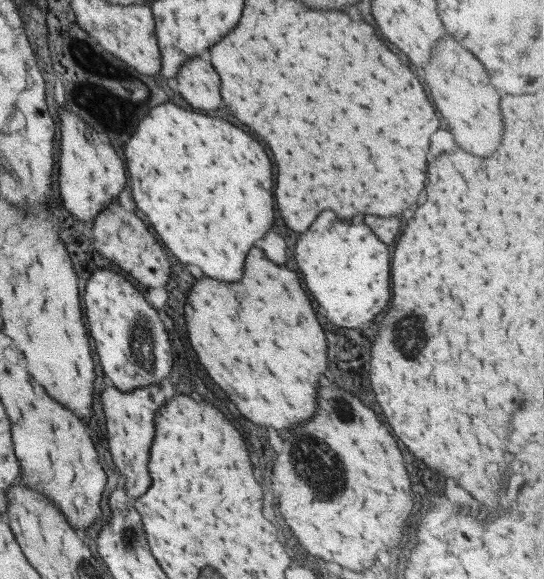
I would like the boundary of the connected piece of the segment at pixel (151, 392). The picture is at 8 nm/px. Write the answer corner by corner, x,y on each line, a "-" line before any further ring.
106,386
101,392
100,404
105,416
106,442
112,462
118,470
123,489
130,498
138,498
150,486
150,478
146,472
148,448
154,432
154,415
164,404
164,394
160,386
142,386
138,390
122,392
113,386

